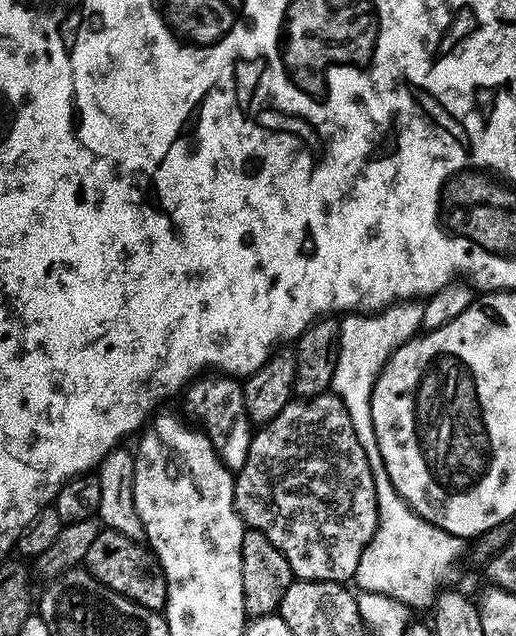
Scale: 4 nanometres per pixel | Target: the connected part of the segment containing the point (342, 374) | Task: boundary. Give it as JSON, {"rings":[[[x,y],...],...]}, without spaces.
{"rings":[[[398,301],[372,313],[342,314],[339,319],[339,357],[335,361],[335,377],[331,388],[332,394],[343,401],[351,417],[355,437],[359,437],[359,445],[363,445],[363,453],[367,453],[367,461],[375,477],[377,528],[363,549],[363,557],[359,557],[355,583],[358,583],[361,591],[383,593],[395,601],[403,601],[403,605],[410,609],[432,608],[439,589],[452,584],[449,582],[457,575],[461,554],[467,551],[466,540],[416,515],[409,508],[408,501],[397,492],[395,485],[391,485],[371,421],[371,393],[381,367],[387,365],[395,349],[419,334],[422,321],[423,306],[417,301]]]}

